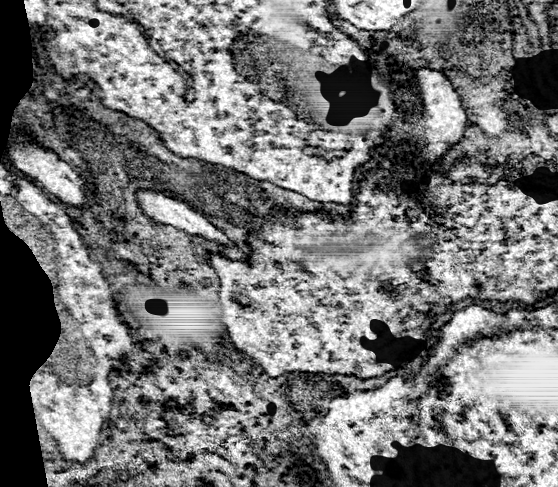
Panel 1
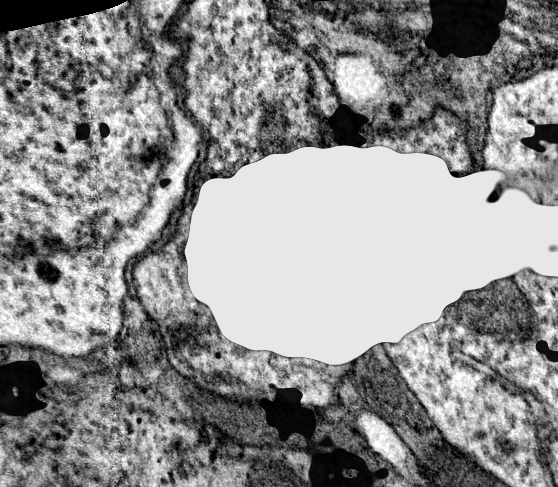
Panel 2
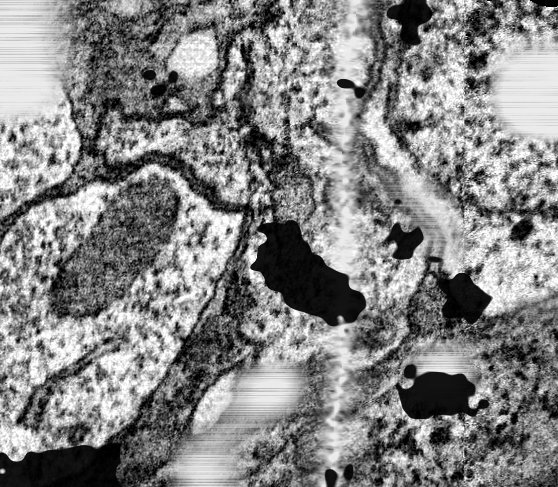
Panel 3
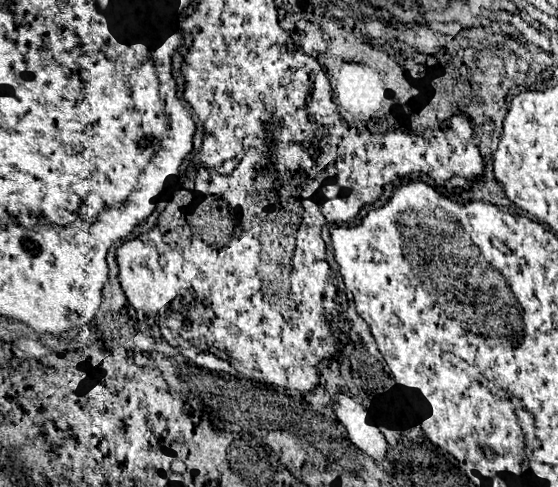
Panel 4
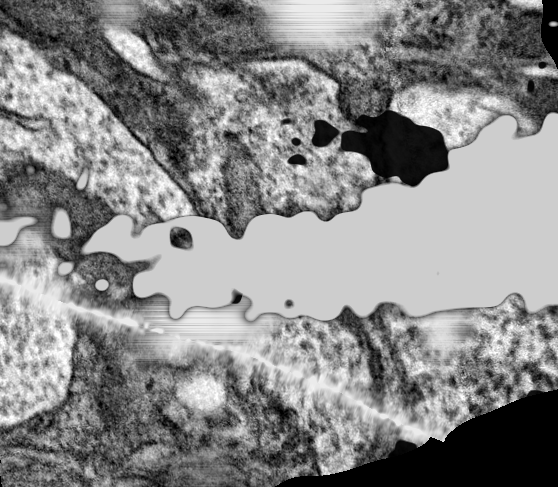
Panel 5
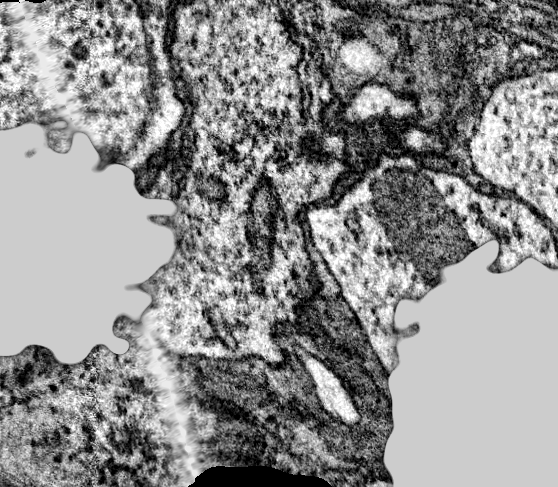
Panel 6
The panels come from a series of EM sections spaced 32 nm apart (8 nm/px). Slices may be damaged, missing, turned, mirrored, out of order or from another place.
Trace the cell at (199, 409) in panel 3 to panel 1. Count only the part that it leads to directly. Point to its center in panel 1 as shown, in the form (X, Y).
(161, 208)

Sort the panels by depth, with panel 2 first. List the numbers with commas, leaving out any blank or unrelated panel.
2, 4, 3, 5, 6, 1

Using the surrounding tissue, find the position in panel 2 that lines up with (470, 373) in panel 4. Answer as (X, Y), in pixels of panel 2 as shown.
(481, 370)

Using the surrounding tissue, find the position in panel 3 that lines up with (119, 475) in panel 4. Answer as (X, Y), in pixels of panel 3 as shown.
(445, 478)

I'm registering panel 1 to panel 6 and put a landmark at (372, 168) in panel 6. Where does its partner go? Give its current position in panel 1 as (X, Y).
(379, 127)

